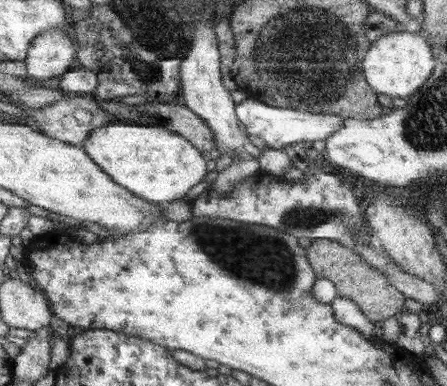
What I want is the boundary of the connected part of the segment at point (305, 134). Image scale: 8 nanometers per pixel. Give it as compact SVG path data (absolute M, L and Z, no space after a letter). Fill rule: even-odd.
M245 99L236 105L236 113L240 122L251 136L260 137L269 148L281 149L291 143L299 141L317 141L330 138L339 128L342 128L349 117L343 119L342 115L317 115L317 113L301 113L295 109L279 109L272 105L267 105L257 99Z

